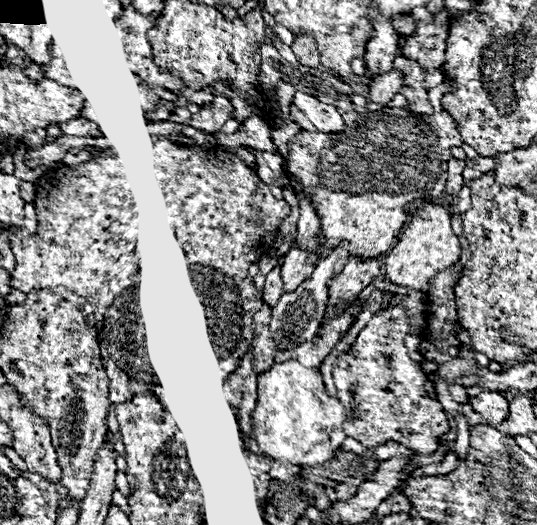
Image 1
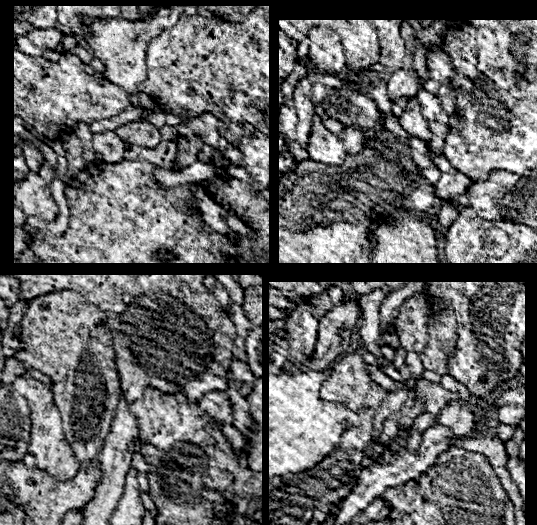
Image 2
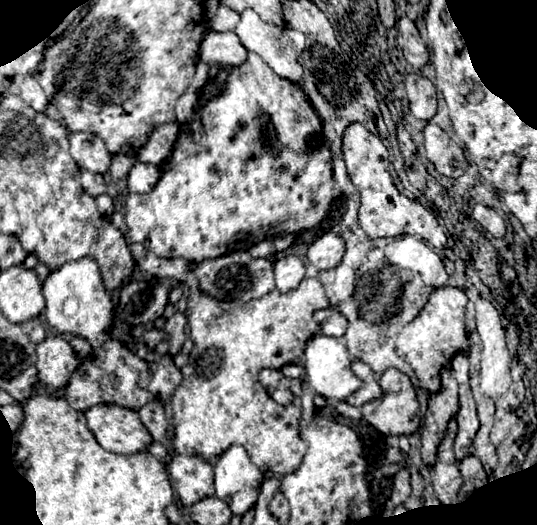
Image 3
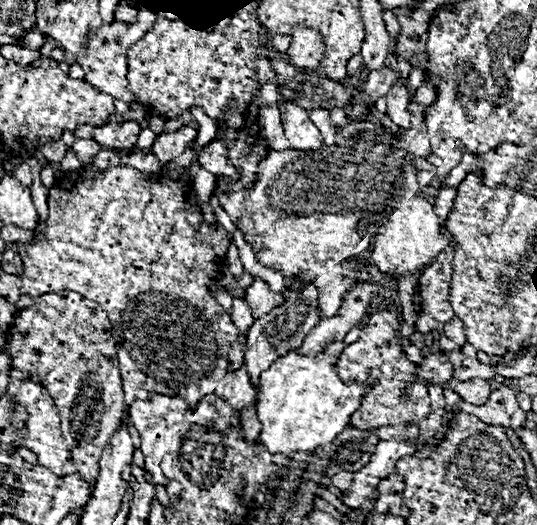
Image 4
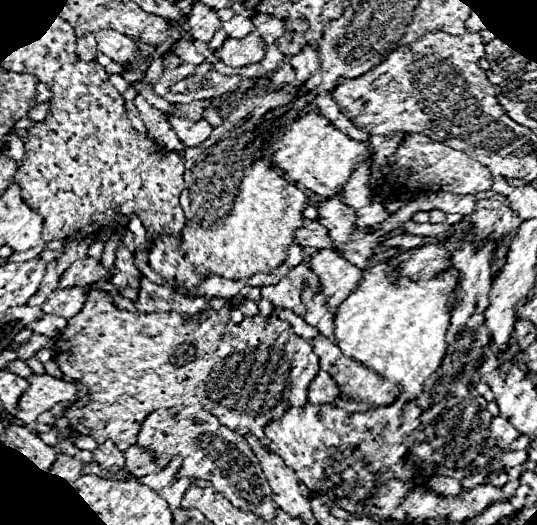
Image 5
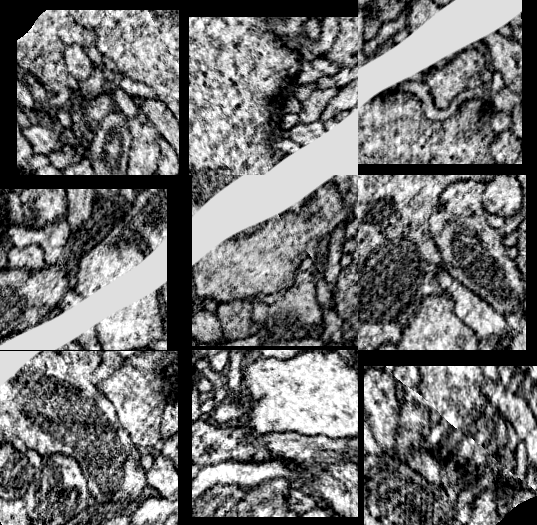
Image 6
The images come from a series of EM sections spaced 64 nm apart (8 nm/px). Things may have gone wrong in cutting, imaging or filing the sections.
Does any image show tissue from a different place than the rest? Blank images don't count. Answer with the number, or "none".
3

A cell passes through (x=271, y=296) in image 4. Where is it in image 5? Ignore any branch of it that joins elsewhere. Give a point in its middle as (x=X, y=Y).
(x=287, y=294)

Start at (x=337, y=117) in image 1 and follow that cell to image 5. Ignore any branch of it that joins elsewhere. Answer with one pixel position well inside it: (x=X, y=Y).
(x=194, y=134)

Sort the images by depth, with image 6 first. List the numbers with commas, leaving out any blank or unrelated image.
6, 5, 2, 4, 1

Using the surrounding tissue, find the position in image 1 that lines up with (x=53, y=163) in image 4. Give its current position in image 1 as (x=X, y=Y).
(x=30, y=156)

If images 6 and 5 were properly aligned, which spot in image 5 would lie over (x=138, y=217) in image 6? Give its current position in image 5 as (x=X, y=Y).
(x=238, y=142)

